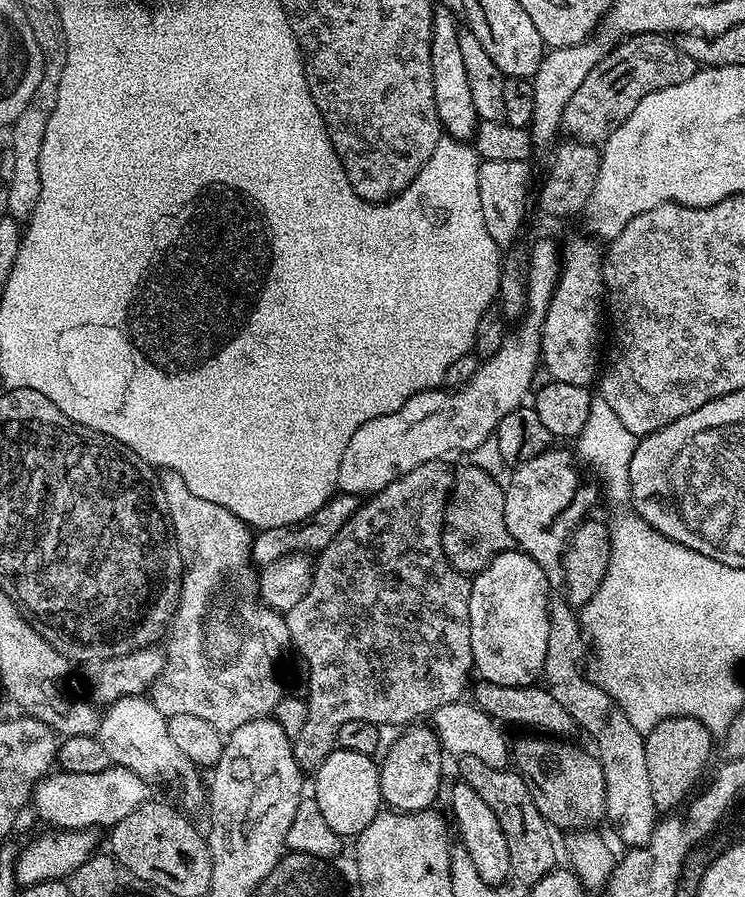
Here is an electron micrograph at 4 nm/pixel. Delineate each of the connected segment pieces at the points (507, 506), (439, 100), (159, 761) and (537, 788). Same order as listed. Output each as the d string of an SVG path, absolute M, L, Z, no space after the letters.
M550 446L546 449L542 454L538 454L534 458L530 458L526 462L522 462L521 464L515 465L511 469L512 477L509 478L508 484L503 485L504 489L504 517L506 518L506 530L510 530L510 534L512 535L512 543L513 545L518 546L519 551L525 552L527 556L530 558L534 558L534 562L538 562L538 566L542 566L542 570L546 574L546 578L548 579L549 585L556 586L561 583L562 580L562 561L564 558L564 550L568 546L568 539L572 537L572 531L579 526L579 524L583 524L586 517L589 515L588 512L592 507L596 504L596 492L598 496L598 488L595 483L591 484L588 480L583 480L580 477L580 472L576 469L576 464L578 465L578 460L575 455L571 451L568 452L564 448L556 448L557 446Z
M437 7L432 13L432 41L430 42L430 66L434 74L434 106L440 119L441 129L451 139L471 141L476 134L478 117L474 110L474 97L470 94L470 81L466 79L466 69L462 63L462 50L458 47L461 25L456 25L456 16L448 8Z
M147 695L127 696L107 705L100 718L98 735L115 767L130 770L149 782L155 781L157 776L164 784L180 784L184 791L183 807L196 808L199 804L201 807L206 792L196 773L197 765L186 754L182 754L182 750L178 750L178 745L170 738L168 717L152 705Z
M524 734L517 744L511 745L510 760L526 782L534 798L534 806L538 806L553 829L588 830L605 819L602 766L591 751L583 752L568 743L572 742L544 734Z

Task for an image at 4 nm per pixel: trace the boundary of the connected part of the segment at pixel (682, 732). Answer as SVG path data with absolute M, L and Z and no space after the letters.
M689 716L666 718L646 733L646 770L650 773L650 790L654 794L657 813L668 814L679 809L689 799L696 779L704 772L704 763L712 752L713 733Z

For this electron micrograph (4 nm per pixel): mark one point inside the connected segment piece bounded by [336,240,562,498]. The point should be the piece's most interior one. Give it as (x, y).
(430, 424)

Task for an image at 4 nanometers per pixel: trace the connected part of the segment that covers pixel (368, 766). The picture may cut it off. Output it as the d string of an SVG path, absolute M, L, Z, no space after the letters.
M336 748L325 758L322 766L316 768L314 779L316 779L314 799L318 802L318 810L322 818L326 818L330 830L334 830L342 838L359 836L382 810L380 770L373 757L354 754L354 750Z

